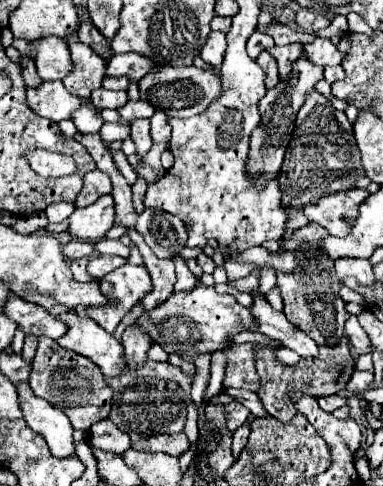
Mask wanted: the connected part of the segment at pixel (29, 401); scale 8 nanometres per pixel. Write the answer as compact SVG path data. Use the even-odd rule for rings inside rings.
M17 383L19 407L23 411L23 419L27 425L45 437L51 453L55 457L69 457L75 453L73 449L73 427L67 415L59 413L59 409L51 407L45 399L33 395L29 383Z

